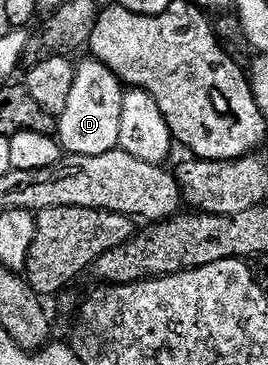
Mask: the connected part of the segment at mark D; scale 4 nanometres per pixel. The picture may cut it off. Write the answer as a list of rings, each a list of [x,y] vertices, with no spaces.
[[[87,58],[76,64],[74,86],[66,101],[66,110],[58,118],[58,143],[70,156],[97,156],[120,147],[122,134],[122,98],[126,88],[120,79],[98,59]]]

